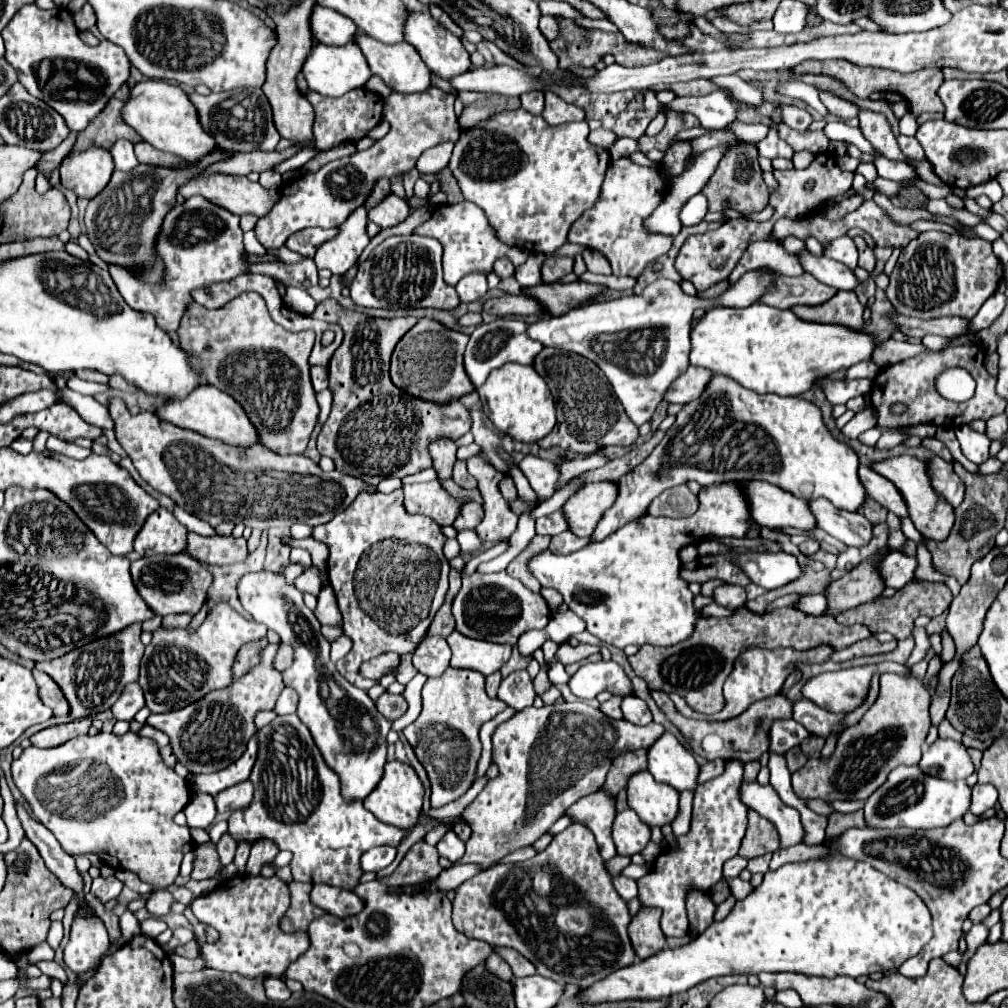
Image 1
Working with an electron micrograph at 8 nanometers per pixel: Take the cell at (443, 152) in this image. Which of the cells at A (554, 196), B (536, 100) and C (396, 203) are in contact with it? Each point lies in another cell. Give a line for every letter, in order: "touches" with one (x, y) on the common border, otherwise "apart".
A: touches (451, 154)
B: apart
C: apart

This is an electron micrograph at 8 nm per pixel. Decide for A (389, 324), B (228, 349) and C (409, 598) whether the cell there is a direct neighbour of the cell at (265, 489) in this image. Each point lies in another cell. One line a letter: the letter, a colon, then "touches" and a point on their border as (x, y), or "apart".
A: touches (355, 477)
B: touches (276, 452)
C: touches (346, 508)

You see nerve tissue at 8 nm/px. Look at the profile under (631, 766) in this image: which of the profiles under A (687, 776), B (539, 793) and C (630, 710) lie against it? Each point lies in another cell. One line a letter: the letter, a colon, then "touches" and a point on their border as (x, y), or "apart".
A: touches (646, 759)
B: touches (617, 757)
C: apart

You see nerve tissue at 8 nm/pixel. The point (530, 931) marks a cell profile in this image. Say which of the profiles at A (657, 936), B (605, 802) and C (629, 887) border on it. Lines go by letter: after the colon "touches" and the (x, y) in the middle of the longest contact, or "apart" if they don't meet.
A: touches (630, 939)
B: touches (594, 838)
C: touches (616, 891)

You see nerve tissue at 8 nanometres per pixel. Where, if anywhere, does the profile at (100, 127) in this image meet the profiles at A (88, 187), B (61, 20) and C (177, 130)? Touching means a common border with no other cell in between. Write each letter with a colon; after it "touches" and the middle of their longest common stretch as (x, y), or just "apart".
A: touches (92, 145)
B: touches (102, 109)
C: touches (124, 120)

